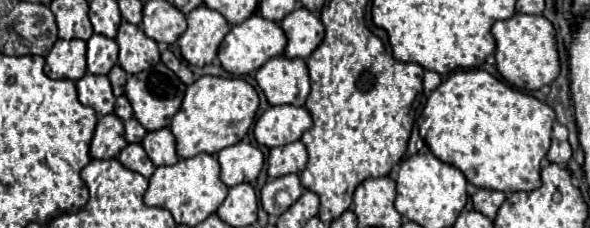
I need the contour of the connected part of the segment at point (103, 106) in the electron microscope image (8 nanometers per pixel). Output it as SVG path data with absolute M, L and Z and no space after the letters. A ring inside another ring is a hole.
M84 75L78 83L78 99L82 105L88 105L96 111L98 117L114 113L114 101L112 87L106 75Z

